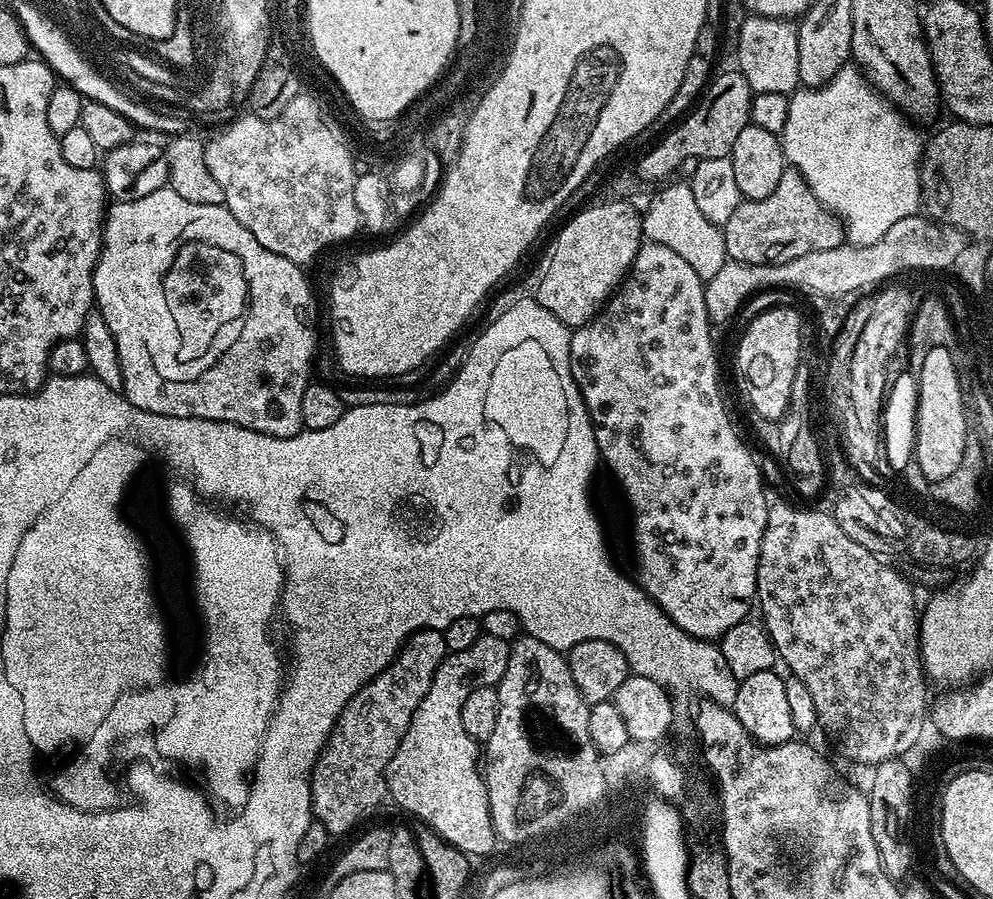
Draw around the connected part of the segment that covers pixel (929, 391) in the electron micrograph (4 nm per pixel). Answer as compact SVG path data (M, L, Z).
M941 348L927 355L918 369L919 407L916 409L914 459L929 482L949 477L962 459L966 421L963 419L962 398L956 396L959 379L959 373Z

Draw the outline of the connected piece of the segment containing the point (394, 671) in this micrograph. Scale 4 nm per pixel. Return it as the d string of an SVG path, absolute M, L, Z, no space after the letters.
M423 628L421 632L413 632L406 643L397 652L391 664L383 668L346 706L340 711L340 716L328 736L323 752L312 767L312 815L322 822L329 837L336 838L343 832L348 832L371 808L379 806L386 800L388 782L386 773L390 758L398 750L406 730L410 726L410 718L414 718L414 710L426 698L426 690L430 690L430 682L434 682L434 674L449 650L444 641L443 631L439 628Z

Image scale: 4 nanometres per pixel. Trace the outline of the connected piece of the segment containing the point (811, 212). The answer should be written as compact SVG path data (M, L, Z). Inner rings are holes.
M785 167L782 178L766 198L741 199L738 210L722 226L728 260L747 264L781 264L814 250L834 250L845 243L844 226L806 186L802 174Z

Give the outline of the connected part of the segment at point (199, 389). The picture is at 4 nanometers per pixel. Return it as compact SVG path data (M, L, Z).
M167 186L154 190L154 194L146 194L146 198L115 201L107 209L104 217L100 257L92 275L92 285L94 286L95 307L102 314L102 318L106 318L106 326L110 326L110 334L114 334L114 342L118 350L118 362L122 370L122 382L124 383L122 395L124 399L130 401L137 410L154 412L160 418L206 418L218 422L230 422L234 426L246 426L246 430L258 430L262 434L270 434L274 438L290 438L294 434L298 434L305 427L302 402L304 401L304 391L313 379L312 355L316 352L316 320L312 317L312 288L308 285L304 272L305 269L301 265L290 262L290 258L282 258L282 254L274 254L270 250L266 250L266 246L262 246L262 242L258 242L258 238L254 238L254 234L250 234L250 230L246 230L246 226L242 226L242 222L238 222L238 218L234 218L231 210L224 207L223 204L202 206L202 202L186 202L186 198L174 194L174 190Z

